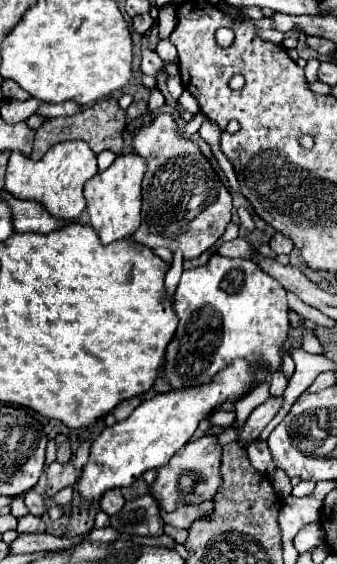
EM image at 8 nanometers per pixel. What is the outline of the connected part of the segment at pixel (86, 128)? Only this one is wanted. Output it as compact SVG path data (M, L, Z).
M114 97L102 99L90 107L86 107L84 111L70 115L70 117L54 117L42 123L40 129L36 129L36 137L34 137L34 153L30 155L34 161L42 159L44 153L56 145L56 143L64 143L64 141L86 141L90 145L90 149L98 155L102 151L112 151L116 155L122 155L124 149L124 141L122 141L122 133L126 129L126 111L120 109L118 101Z

